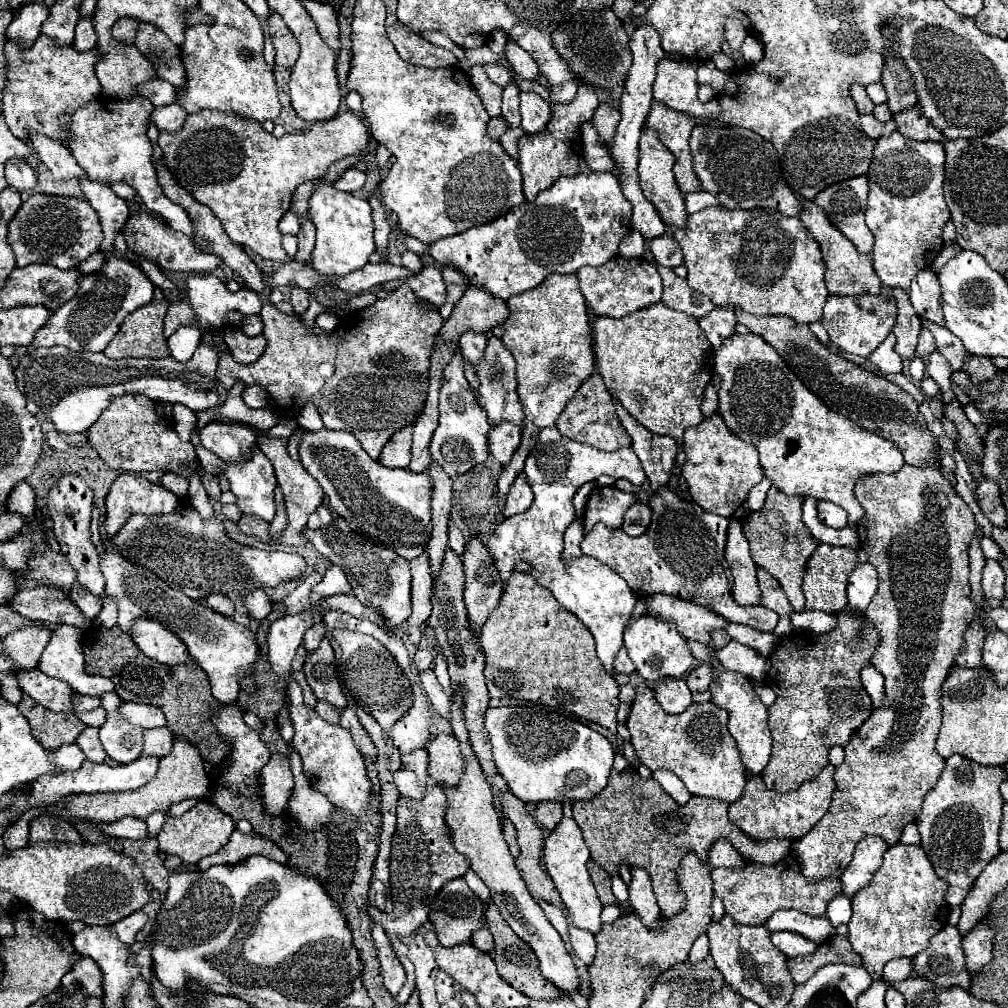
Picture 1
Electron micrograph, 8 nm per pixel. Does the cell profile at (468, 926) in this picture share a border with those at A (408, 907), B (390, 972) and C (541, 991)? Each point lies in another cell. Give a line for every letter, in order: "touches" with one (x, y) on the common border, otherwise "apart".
A: touches (436, 894)
B: apart
C: touches (484, 914)

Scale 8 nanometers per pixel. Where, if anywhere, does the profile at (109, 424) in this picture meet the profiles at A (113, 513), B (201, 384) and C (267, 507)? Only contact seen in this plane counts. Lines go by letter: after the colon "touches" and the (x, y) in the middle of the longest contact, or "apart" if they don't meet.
A: touches (129, 472)
B: touches (121, 395)
C: touches (197, 459)

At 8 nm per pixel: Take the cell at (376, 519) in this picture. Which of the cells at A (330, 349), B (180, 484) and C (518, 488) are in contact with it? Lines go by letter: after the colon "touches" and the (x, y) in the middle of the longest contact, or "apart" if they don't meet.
A: touches (354, 437)
B: apart
C: apart

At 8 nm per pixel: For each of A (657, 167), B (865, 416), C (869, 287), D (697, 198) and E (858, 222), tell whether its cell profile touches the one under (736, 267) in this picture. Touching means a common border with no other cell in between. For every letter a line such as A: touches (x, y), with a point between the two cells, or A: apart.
A: touches (677, 225)
B: touches (772, 314)
C: touches (820, 252)
D: touches (703, 209)
E: apart

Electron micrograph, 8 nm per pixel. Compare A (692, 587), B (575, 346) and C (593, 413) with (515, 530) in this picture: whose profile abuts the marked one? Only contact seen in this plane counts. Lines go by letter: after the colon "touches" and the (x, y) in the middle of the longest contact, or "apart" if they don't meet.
A: touches (614, 571)
B: touches (535, 445)
C: touches (586, 444)

